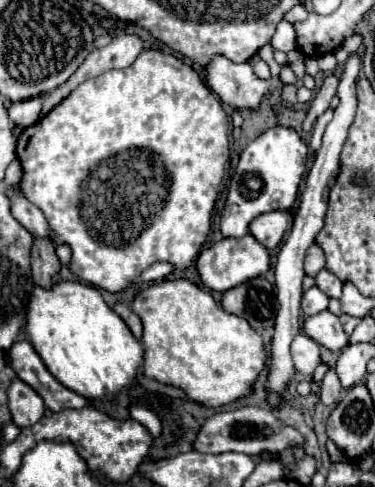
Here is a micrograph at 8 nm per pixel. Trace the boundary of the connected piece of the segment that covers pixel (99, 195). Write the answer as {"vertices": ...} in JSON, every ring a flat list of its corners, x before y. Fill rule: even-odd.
{"vertices":[[145,49,141,51,141,55,135,59,131,67,107,71,95,79,87,79,75,91,71,91,69,97,65,97,57,107,53,107,43,119,39,119,37,123,21,131,17,139,17,159,21,161,23,167,21,191,33,205,37,205,43,211,53,241,71,247,71,261,67,263,71,273,79,281,87,281,109,293,119,293,125,287,129,287,133,281,137,281,141,273,157,261,169,261,177,269,185,269,193,263,211,229,211,211,219,193,219,185,225,175,225,163,229,159,227,133,229,133,227,113,223,111,219,97,205,85,199,73,195,73,191,67,187,67,173,55]]}

